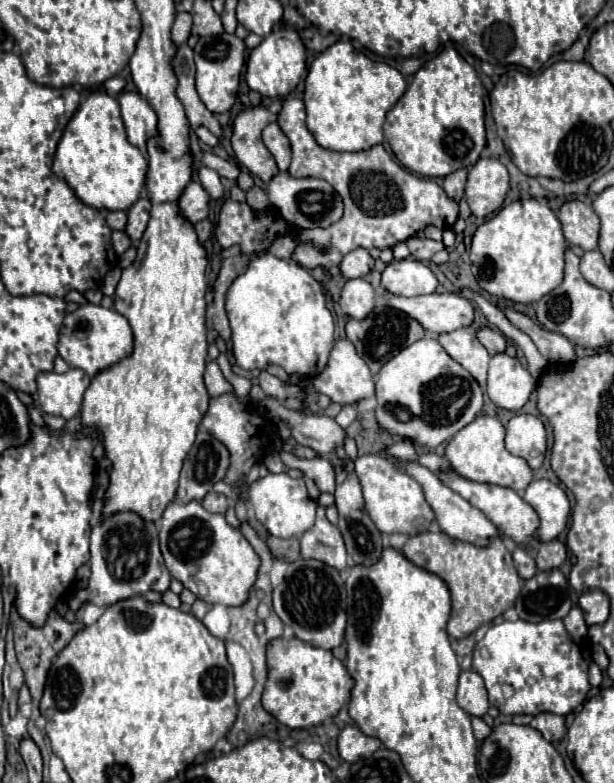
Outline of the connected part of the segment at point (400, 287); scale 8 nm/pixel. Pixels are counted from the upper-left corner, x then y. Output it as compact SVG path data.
M407 257L403 261L391 261L385 267L381 275L381 287L395 295L413 297L423 293L435 293L439 281L427 265Z

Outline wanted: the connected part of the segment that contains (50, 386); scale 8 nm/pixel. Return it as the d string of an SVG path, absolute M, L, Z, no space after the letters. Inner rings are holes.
M69 369L67 373L41 373L39 385L39 407L43 413L73 419L81 411L83 393L87 391L91 377L81 369Z

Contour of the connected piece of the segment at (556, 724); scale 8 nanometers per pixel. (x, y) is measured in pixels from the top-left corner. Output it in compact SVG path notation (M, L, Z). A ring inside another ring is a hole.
M541 713L533 717L531 727L537 729L547 741L557 743L565 735L565 717L553 713Z

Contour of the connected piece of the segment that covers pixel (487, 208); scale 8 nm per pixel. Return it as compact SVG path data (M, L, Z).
M493 157L479 159L467 179L465 199L475 217L489 217L501 209L509 191L509 173L505 165Z

